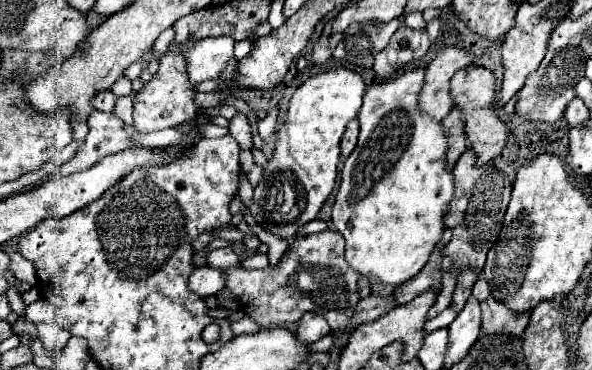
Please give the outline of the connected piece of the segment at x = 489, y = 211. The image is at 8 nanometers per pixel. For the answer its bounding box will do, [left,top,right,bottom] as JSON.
[444,149,512,273]

